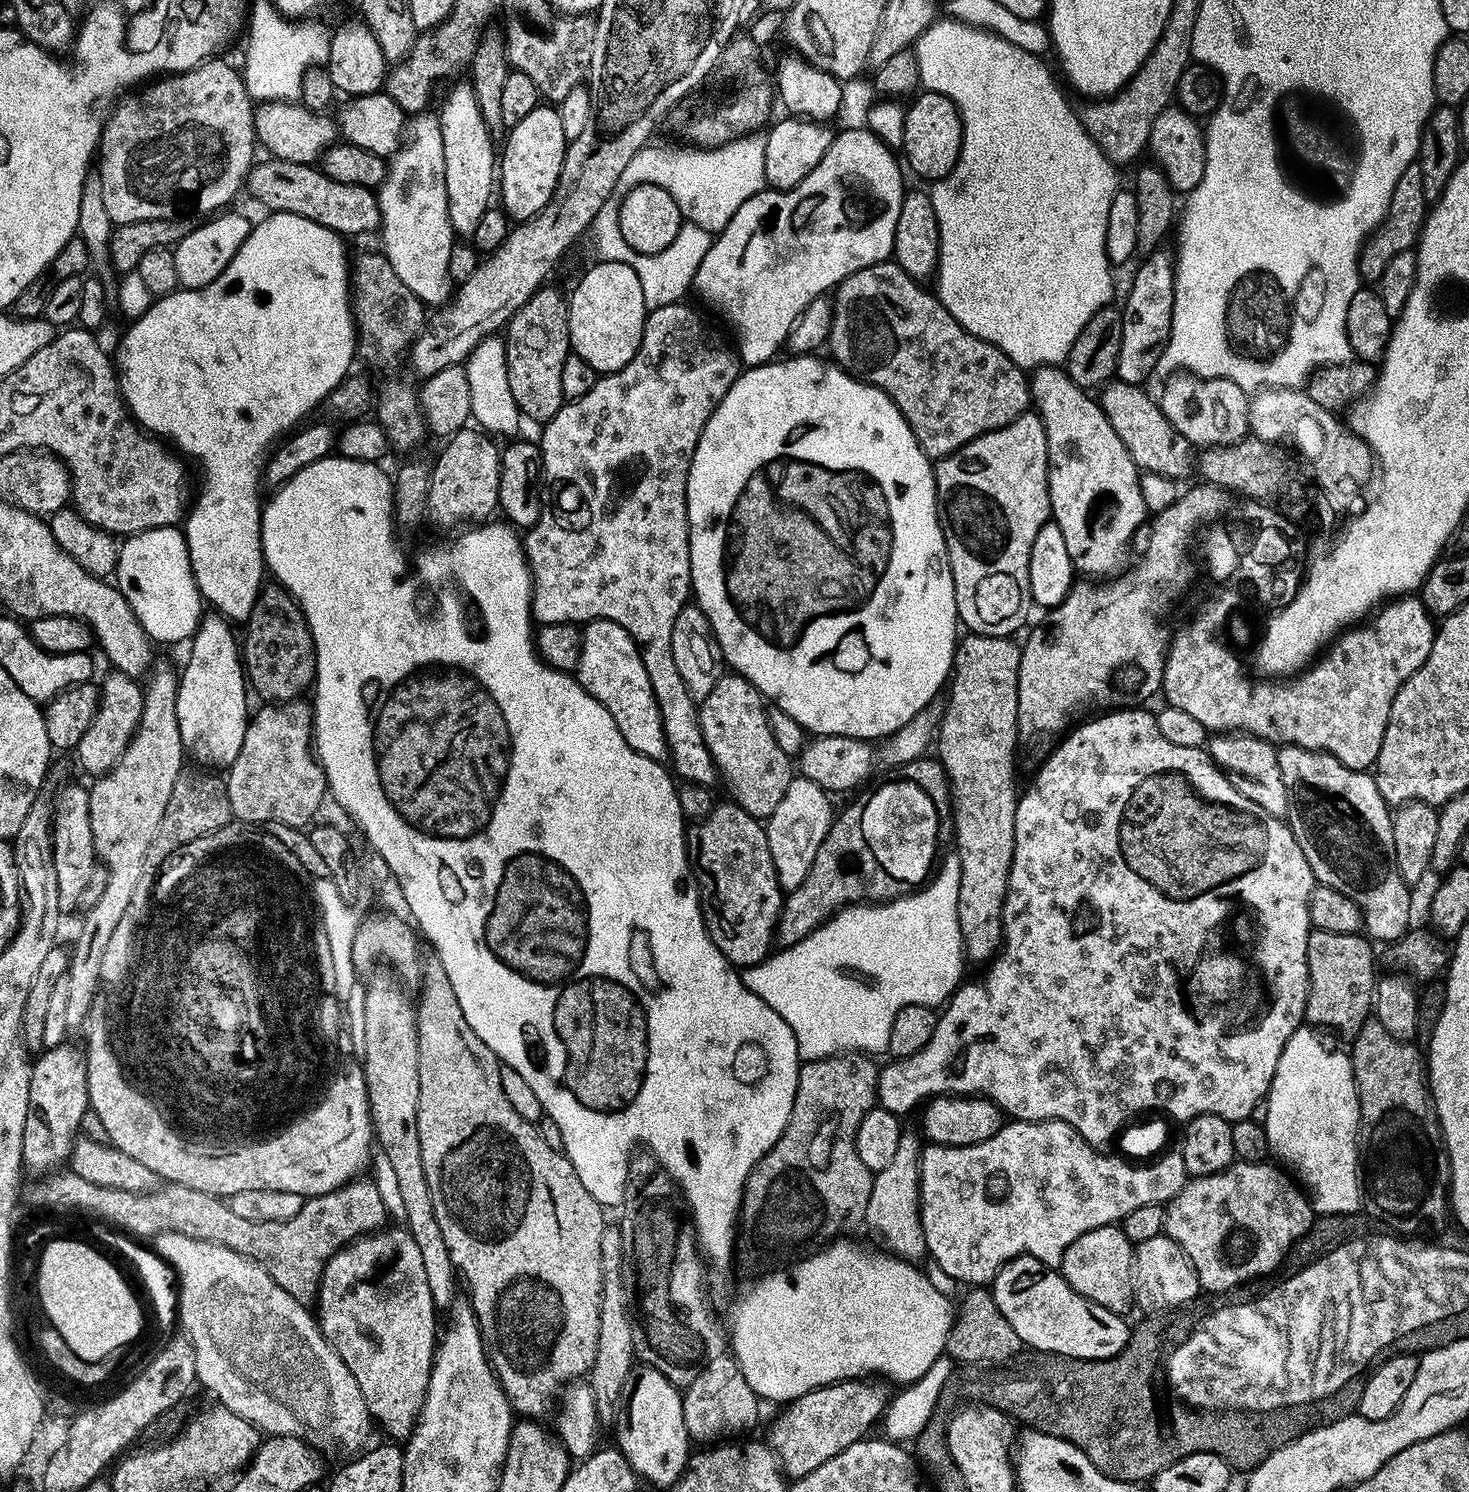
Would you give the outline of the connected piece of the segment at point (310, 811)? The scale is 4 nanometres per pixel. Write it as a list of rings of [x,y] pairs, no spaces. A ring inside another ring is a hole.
[[[300,698],[276,702],[264,706],[257,716],[255,713],[249,719],[241,752],[226,773],[230,806],[236,820],[299,829],[313,823],[312,815],[319,810],[324,796],[326,800],[326,781],[324,769],[314,755],[314,712],[304,702]]]

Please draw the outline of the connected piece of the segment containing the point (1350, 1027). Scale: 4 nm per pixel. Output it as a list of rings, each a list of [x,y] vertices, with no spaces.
[[[1308,933],[1308,1001],[1304,1019],[1309,1025],[1355,1034],[1373,1015],[1378,971],[1371,946],[1357,933]]]

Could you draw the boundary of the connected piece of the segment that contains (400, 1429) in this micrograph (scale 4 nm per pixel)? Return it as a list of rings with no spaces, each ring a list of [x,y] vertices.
[[[385,1226],[356,1237],[352,1243],[345,1244],[339,1252],[334,1253],[324,1265],[324,1275],[320,1278],[319,1304],[320,1331],[340,1355],[342,1362],[346,1362],[350,1374],[354,1374],[369,1417],[375,1423],[376,1420],[380,1423],[381,1430],[388,1435],[385,1437],[396,1442],[407,1441],[415,1431],[424,1408],[432,1362],[438,1347],[438,1309],[430,1294],[430,1282],[426,1282],[422,1250],[418,1250],[418,1242],[414,1242],[407,1227]]]

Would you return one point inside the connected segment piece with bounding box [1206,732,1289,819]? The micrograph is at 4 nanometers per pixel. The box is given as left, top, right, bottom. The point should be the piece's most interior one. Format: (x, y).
(1251, 765)

